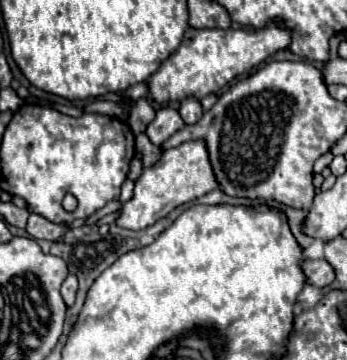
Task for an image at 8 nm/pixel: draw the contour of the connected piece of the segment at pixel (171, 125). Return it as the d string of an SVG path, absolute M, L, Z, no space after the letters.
M160 107L156 111L156 117L146 127L146 135L154 145L162 145L166 139L170 139L176 131L184 127L182 117L174 107Z

